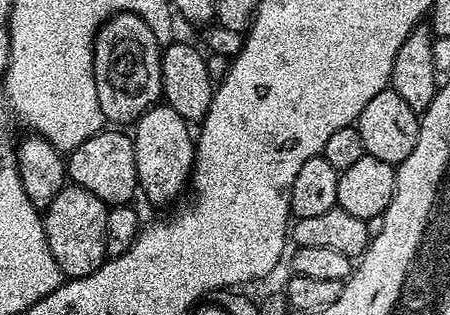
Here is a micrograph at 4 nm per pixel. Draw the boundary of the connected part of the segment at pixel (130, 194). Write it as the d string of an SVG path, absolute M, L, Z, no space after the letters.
M102 130L86 138L82 146L78 146L66 156L69 181L82 186L82 190L90 190L94 198L102 198L102 202L109 206L132 204L135 196L138 196L132 136L124 132L127 131Z

